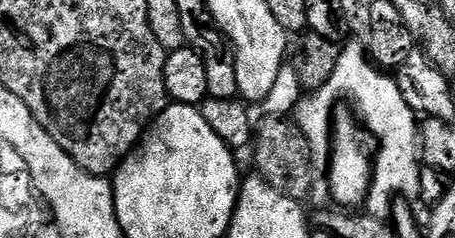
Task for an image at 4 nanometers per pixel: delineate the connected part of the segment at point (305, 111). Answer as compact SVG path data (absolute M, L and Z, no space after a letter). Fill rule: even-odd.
M361 45L350 46L341 51L336 64L336 72L318 90L302 96L293 110L293 121L310 145L310 161L325 163L332 148L332 119L335 117L334 105L341 98L347 98L354 105L362 122L374 133L374 138L382 142L382 155L377 155L372 170L370 193L366 195L365 209L373 218L383 220L391 217L395 199L417 195L420 184L420 151L418 149L419 119L404 102L395 79L389 73L375 66Z

